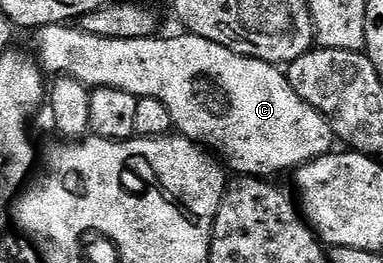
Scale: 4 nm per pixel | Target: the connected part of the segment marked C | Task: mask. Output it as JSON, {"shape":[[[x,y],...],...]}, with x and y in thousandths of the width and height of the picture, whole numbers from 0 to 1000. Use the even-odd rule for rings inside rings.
{"shape":[[[185,91],[115,99],[89,144],[97,232],[125,285],[196,297],[235,335],[305,335],[352,373],[420,380],[441,411],[449,483],[475,521],[569,593],[595,635],[603,627],[616,665],[718,669],[708,662],[736,646],[768,654],[802,616],[867,582],[864,551],[877,551],[877,517],[849,441],[765,350],[747,278],[726,247],[642,221],[577,167],[556,167],[556,152],[486,122],[467,122],[460,144],[285,152],[274,137],[232,137],[232,122]]]}

